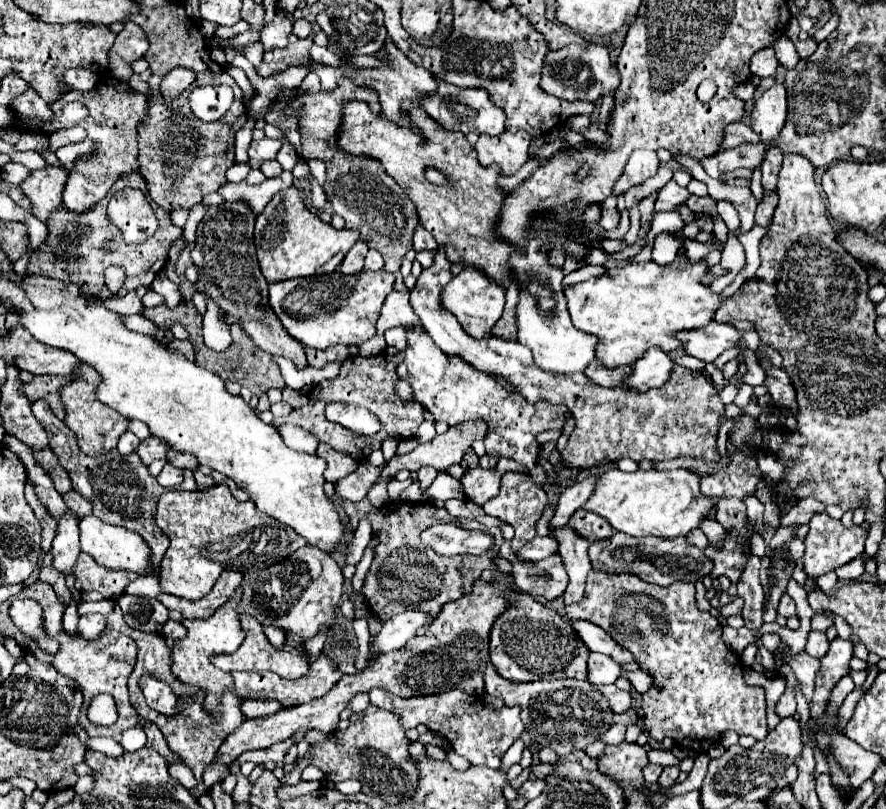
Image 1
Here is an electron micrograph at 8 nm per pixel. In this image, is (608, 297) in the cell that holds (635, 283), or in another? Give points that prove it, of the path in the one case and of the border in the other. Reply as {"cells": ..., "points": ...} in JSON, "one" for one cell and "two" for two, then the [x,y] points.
{"cells":"one","points":[[623,295]]}

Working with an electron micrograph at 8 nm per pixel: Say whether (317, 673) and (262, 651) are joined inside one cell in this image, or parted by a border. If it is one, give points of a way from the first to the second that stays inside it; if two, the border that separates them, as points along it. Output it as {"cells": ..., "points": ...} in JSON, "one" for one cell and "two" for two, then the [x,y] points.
{"cells":"two","points":[[231,674],[232,672],[239,671],[268,671],[282,678],[295,680],[308,673],[309,661]]}

